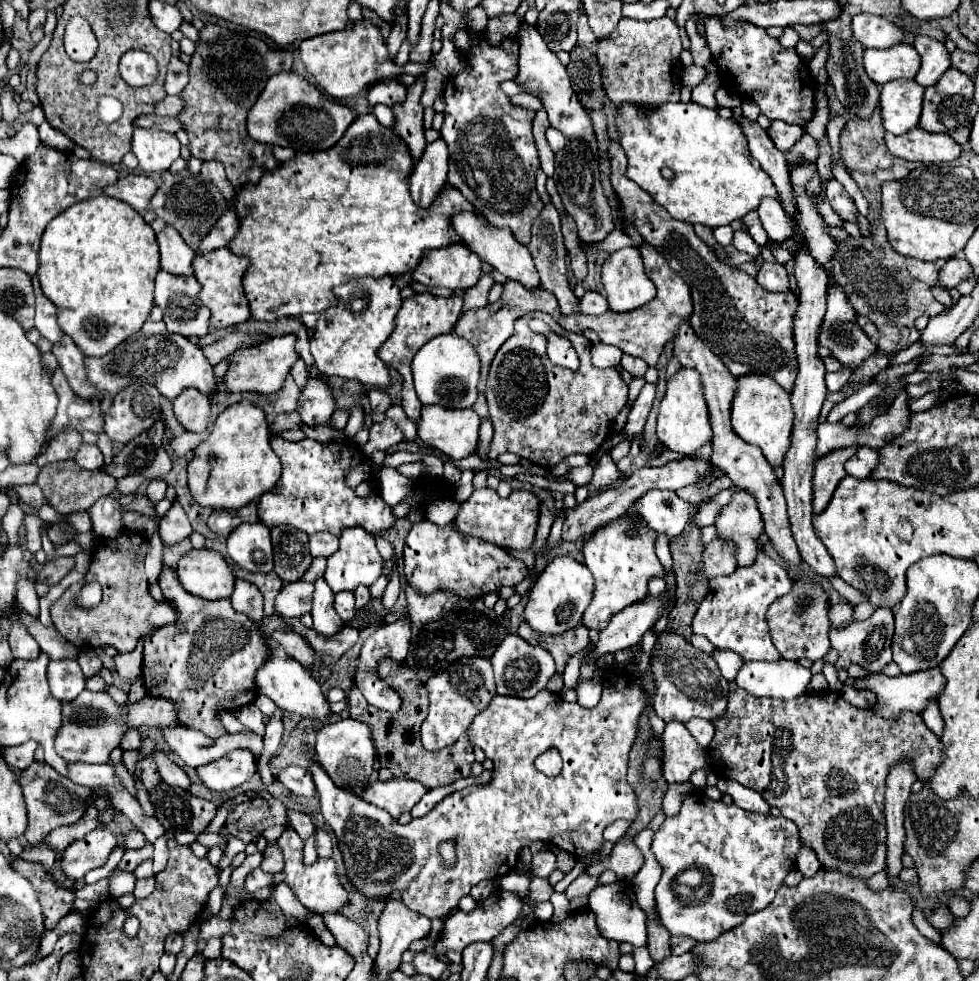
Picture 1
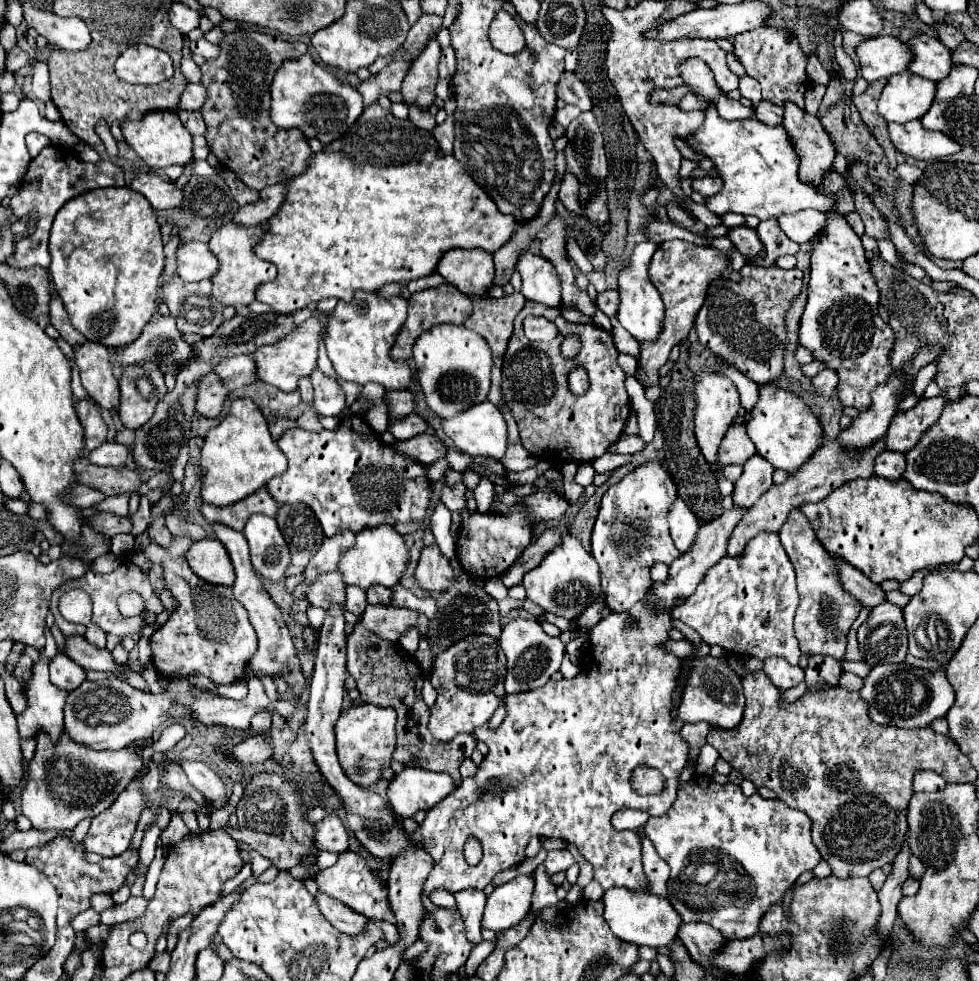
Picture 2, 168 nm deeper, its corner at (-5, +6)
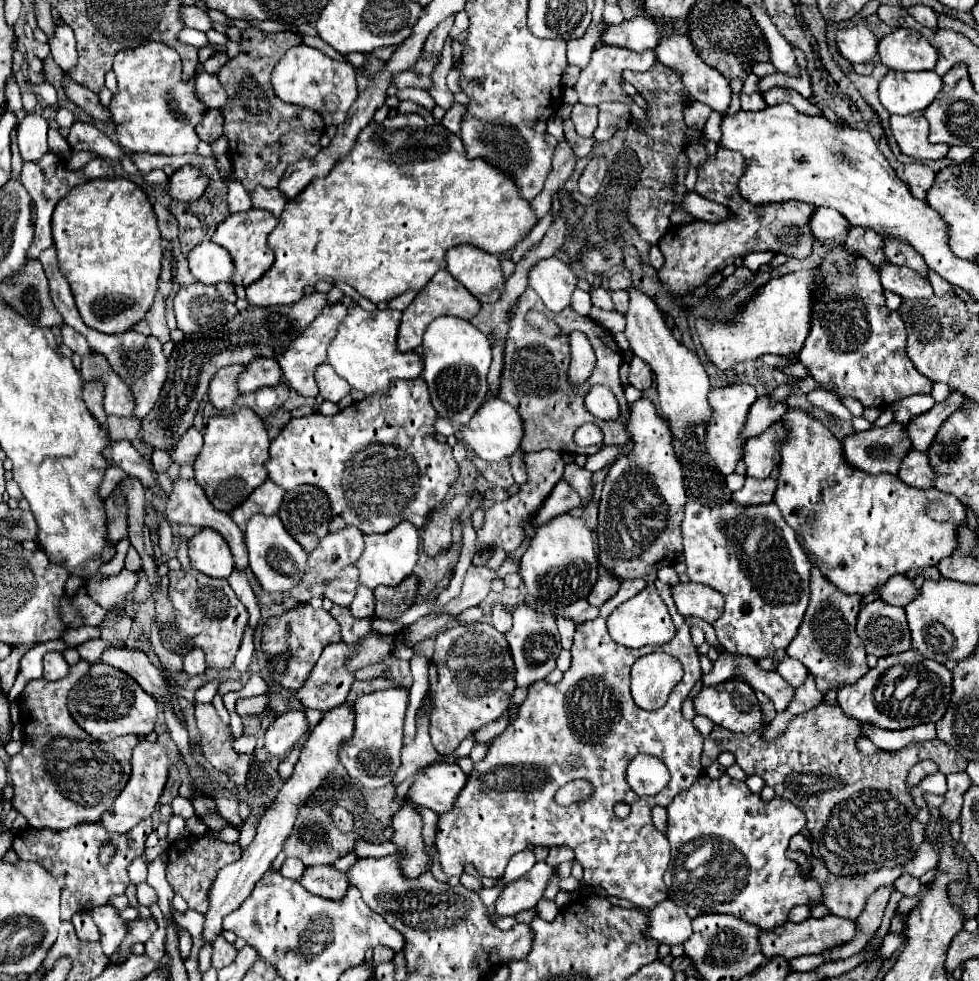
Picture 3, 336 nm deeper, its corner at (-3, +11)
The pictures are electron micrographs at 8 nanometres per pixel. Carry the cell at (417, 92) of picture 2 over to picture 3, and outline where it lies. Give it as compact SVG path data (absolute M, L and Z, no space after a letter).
M454 15L446 17L446 21L442 21L442 25L438 25L438 29L434 29L434 33L430 33L430 37L426 39L424 49L422 49L424 57L438 57L442 53L442 45L452 29L452 23L454 23Z

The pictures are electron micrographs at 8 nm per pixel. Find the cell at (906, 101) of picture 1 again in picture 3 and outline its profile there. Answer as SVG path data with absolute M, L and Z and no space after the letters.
M888 71L880 81L880 103L890 115L924 111L942 87L934 71Z

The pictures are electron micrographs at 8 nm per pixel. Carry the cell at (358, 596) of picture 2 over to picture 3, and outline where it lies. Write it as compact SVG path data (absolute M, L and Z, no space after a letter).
M358 587L356 597L350 605L350 611L354 617L374 617L374 595L368 587Z

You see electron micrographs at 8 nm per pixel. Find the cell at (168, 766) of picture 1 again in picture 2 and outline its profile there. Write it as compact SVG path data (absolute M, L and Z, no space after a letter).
M178 760L178 764L186 772L188 780L192 782L192 786L196 790L200 790L202 796L214 808L224 808L228 804L226 784L222 782L222 778L212 768L208 768L202 762L196 762L196 760Z

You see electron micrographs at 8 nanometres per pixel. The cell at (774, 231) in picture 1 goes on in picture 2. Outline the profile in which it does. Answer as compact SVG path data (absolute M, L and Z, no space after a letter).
M800 210L794 214L782 214L778 222L788 238L798 244L806 244L822 234L826 226L826 214L818 210Z

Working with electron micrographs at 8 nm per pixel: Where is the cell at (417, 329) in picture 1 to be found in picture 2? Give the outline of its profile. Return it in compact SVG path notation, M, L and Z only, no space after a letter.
M440 284L436 288L412 294L408 298L408 318L406 318L406 322L404 322L398 338L396 338L396 344L390 350L390 356L394 360L408 360L412 356L412 346L414 346L416 338L424 330L430 330L432 326L444 324L444 322L462 324L470 314L472 314L472 300L466 294L462 294L458 288L454 288L452 284Z

